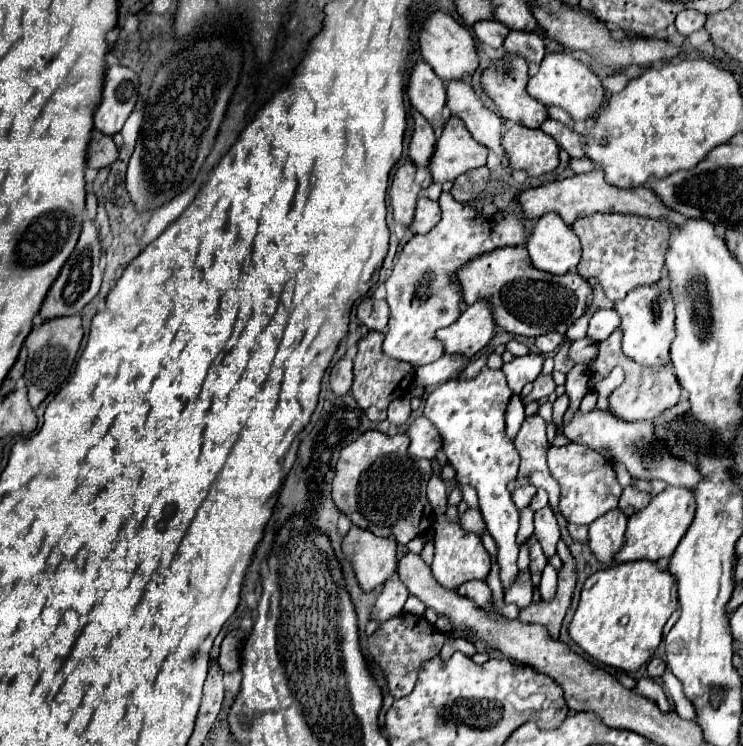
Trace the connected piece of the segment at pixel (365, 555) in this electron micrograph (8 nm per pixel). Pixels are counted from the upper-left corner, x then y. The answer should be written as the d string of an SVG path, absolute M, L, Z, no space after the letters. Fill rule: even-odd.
M352 526L342 540L342 552L352 564L356 580L364 592L384 584L396 570L394 536L380 538L368 530Z

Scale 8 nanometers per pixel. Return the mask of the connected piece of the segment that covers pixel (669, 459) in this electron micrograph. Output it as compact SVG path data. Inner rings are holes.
M594 408L588 414L582 414L580 410L576 410L576 414L572 416L572 420L568 420L564 424L564 436L570 442L588 444L592 450L600 452L610 462L626 466L626 470L636 480L664 480L666 484L682 486L682 488L696 486L700 482L700 474L696 472L696 468L692 464L680 462L680 458L673 455L664 456L664 458L648 458L648 454L644 452L644 448L648 450L650 434L654 433L654 428L654 424L648 422L648 420L626 422L626 420L614 416L610 410L598 410L598 408Z

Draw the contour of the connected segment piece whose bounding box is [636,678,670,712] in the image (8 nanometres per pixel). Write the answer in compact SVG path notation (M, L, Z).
M642 678L642 680L638 680L638 684L636 684L636 692L642 694L642 696L646 696L646 698L650 698L652 702L656 702L660 710L664 710L664 712L670 710L668 700L666 700L666 696L664 696L664 692L662 692L662 686L656 684L656 682L652 682L650 678Z

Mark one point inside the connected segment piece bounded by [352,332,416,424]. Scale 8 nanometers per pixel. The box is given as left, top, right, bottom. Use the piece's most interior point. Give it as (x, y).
(377, 379)

